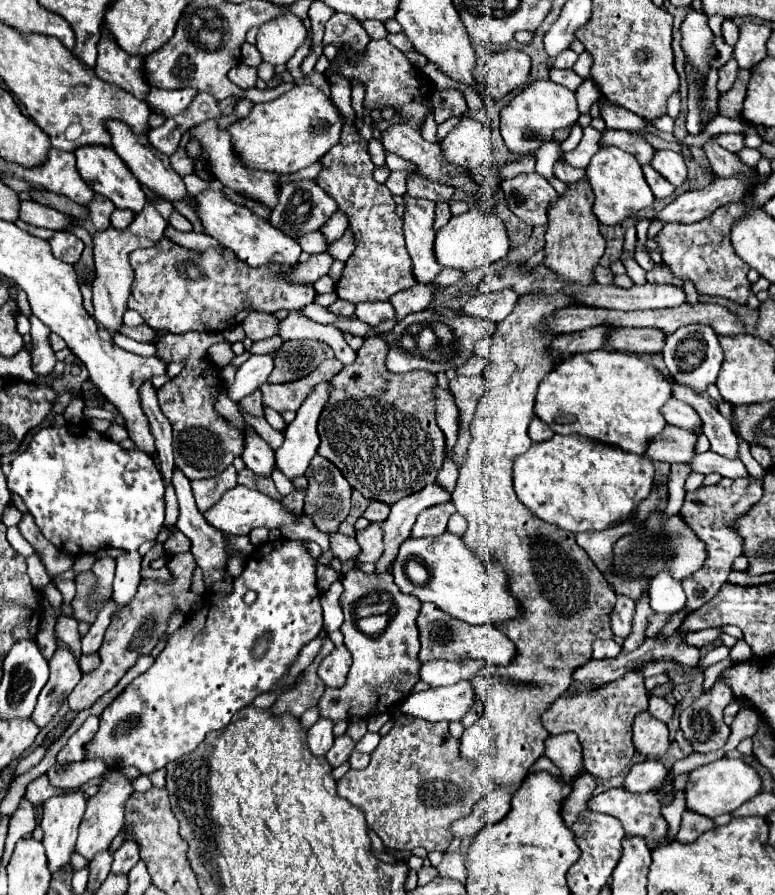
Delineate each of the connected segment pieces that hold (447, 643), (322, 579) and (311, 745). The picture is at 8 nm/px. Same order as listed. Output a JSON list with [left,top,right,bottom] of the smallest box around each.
[[416,604,516,664],[316,564,336,592],[308,720,334,756]]

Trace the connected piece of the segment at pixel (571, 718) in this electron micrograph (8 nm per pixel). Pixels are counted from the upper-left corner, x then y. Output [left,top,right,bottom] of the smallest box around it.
[542,672,648,778]

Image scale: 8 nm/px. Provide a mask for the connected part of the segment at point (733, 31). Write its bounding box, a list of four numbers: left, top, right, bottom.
[722,20,738,46]

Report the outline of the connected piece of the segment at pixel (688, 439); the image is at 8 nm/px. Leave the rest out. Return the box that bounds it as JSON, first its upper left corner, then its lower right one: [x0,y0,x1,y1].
[646,426,696,464]

